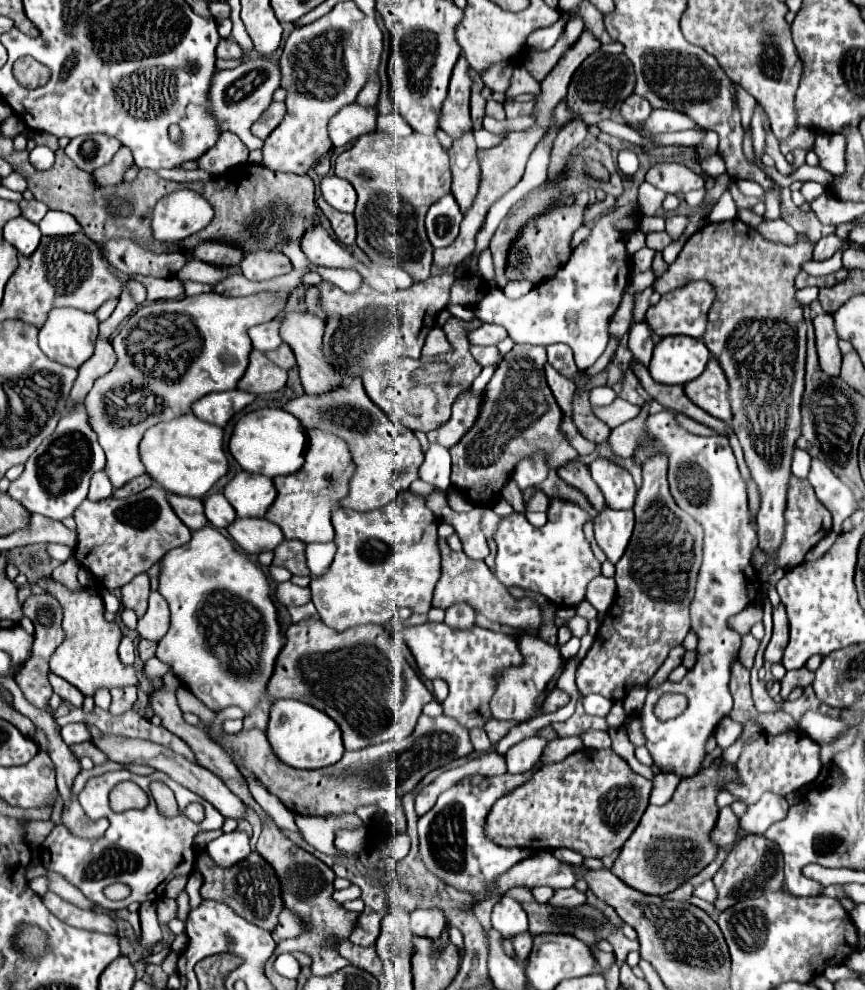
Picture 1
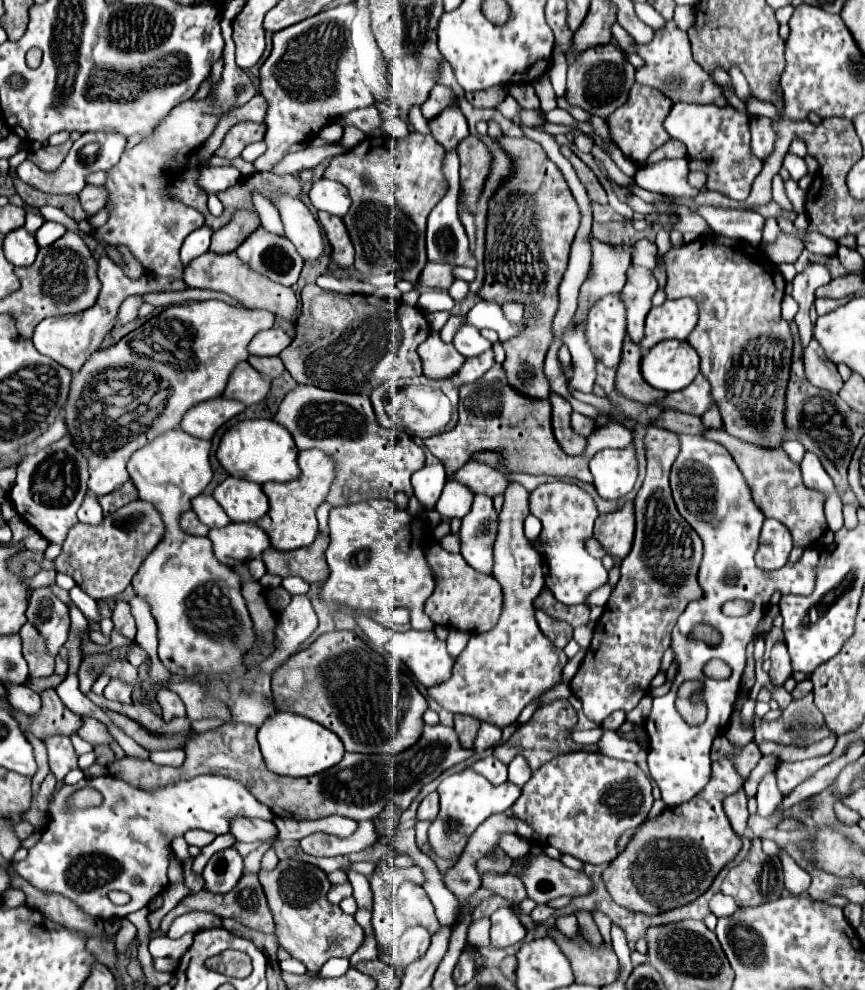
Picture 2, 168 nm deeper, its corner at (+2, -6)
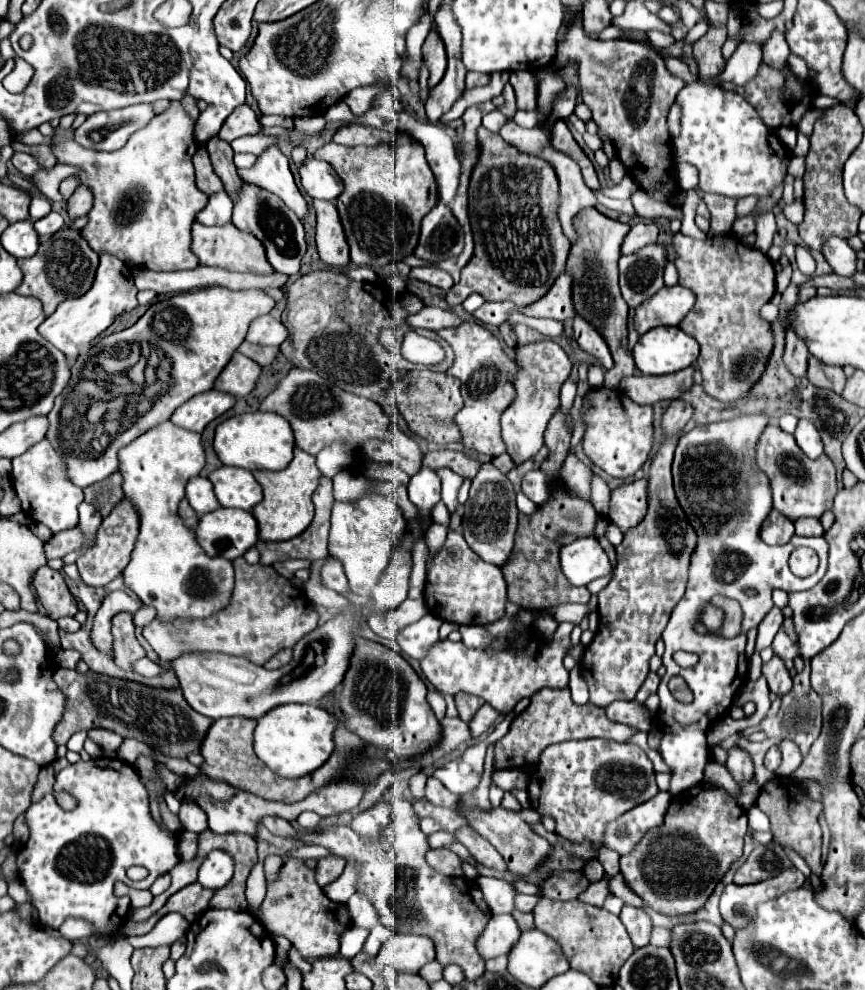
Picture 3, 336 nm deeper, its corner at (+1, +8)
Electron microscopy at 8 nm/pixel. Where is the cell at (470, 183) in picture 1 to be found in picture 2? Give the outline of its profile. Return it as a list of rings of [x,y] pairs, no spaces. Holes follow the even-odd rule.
[[[448,107],[448,111],[440,113],[436,119],[430,119],[428,127],[430,127],[430,135],[444,149],[456,149],[456,145],[468,135],[466,117],[458,107]]]

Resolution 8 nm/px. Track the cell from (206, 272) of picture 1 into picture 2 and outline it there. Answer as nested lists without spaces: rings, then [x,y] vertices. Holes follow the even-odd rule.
[[[206,251],[204,255],[192,259],[192,263],[186,265],[184,269],[184,281],[188,287],[198,287],[198,289],[216,289],[224,291],[232,297],[236,297],[240,303],[244,303],[248,309],[266,309],[272,311],[274,315],[280,315],[284,319],[294,319],[296,317],[296,295],[290,287],[272,283],[270,279],[264,279],[264,275],[252,271],[250,267],[244,267],[240,259],[234,253],[220,255]]]

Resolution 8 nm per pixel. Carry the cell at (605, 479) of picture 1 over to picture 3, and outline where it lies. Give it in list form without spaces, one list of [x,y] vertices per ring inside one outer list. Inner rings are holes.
[[[597,389],[591,393],[593,407],[585,415],[587,431],[583,437],[585,455],[611,477],[631,477],[647,461],[653,441],[653,407],[637,405],[623,391]]]

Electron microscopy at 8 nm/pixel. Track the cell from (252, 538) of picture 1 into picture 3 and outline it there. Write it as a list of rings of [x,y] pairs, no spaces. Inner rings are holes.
[[[217,509],[199,519],[195,529],[199,545],[209,557],[225,557],[229,561],[241,557],[259,541],[257,519],[243,509]]]

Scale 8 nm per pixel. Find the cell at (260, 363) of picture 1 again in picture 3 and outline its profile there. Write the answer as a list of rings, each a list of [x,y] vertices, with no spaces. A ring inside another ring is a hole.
[[[235,353],[227,367],[221,371],[221,375],[217,377],[215,389],[233,393],[235,397],[247,397],[255,389],[259,375],[261,367],[257,363],[253,363],[249,357],[241,353]]]

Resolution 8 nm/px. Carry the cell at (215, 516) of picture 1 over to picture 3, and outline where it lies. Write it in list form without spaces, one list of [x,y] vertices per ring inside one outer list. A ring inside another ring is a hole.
[[[195,477],[187,483],[187,499],[191,503],[191,507],[199,513],[199,515],[205,515],[205,513],[211,513],[215,511],[217,507],[221,507],[221,503],[217,501],[215,493],[213,493],[213,487],[211,487],[211,481],[205,479],[205,477]]]

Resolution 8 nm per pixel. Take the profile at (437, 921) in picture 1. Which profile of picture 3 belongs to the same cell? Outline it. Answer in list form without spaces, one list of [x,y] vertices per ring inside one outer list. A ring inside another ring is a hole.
[[[395,933],[379,951],[377,961],[391,965],[403,973],[417,973],[425,963],[433,961],[435,945],[425,935]]]

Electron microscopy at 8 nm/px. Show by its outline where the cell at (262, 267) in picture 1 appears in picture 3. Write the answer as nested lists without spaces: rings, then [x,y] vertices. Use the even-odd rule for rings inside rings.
[[[245,183],[241,197],[233,207],[233,225],[245,233],[255,235],[265,245],[267,261],[273,265],[275,271],[285,275],[299,273],[301,259],[307,251],[305,229],[303,229],[303,223],[295,217],[295,213],[277,195]]]

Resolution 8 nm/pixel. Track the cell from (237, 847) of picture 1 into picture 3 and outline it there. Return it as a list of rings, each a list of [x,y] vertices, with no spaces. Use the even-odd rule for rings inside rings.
[[[211,851],[199,867],[199,883],[207,889],[225,887],[235,873],[233,857],[227,851]]]

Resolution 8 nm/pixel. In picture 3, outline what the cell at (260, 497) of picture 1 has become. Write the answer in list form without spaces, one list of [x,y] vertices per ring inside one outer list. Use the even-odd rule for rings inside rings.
[[[219,467],[209,475],[215,495],[223,507],[237,507],[251,511],[261,499],[263,489],[255,481],[253,473],[241,467]]]

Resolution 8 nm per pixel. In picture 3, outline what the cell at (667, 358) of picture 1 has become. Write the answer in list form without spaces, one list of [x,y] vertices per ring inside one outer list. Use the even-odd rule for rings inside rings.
[[[655,327],[639,337],[633,357],[643,375],[669,375],[697,361],[699,343],[679,327]]]

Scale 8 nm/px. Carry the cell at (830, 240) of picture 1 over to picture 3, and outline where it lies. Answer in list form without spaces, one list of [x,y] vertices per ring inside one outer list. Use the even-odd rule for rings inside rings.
[[[789,329],[787,333],[787,345],[785,345],[785,355],[783,361],[787,365],[787,369],[801,377],[807,373],[807,357],[809,357],[809,349],[805,345],[805,341],[801,337],[795,337],[797,333],[793,329]]]

